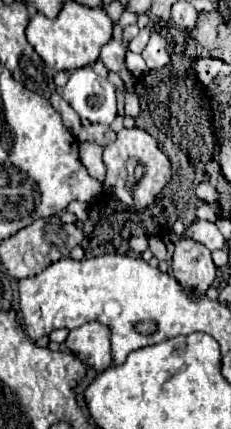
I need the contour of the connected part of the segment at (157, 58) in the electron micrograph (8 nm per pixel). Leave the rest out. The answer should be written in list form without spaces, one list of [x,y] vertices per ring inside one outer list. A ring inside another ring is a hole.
[[[158,32],[150,34],[150,42],[144,48],[142,58],[146,60],[149,70],[160,70],[170,62],[170,54],[166,52],[166,40]]]

